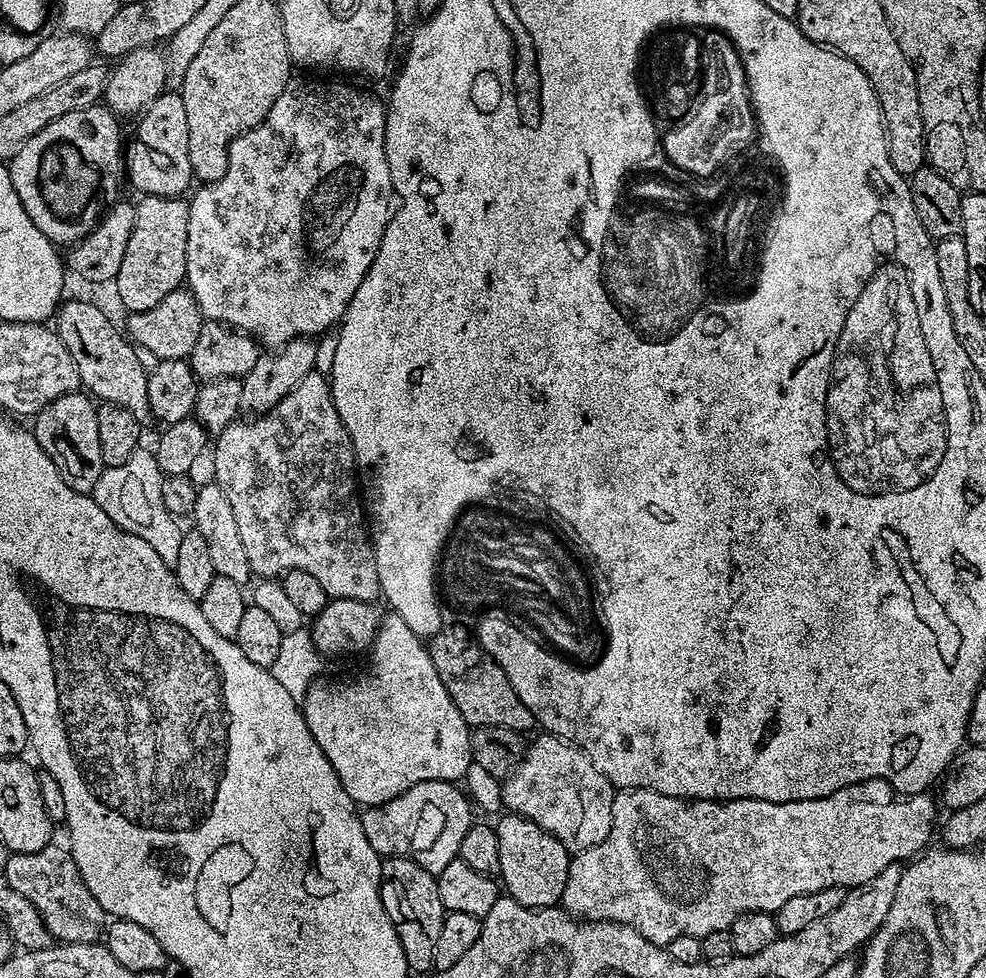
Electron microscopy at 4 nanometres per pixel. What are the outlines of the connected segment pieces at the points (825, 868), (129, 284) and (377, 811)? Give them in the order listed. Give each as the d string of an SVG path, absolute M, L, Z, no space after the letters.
M863 780L857 784L846 786L842 790L825 792L822 798L799 800L798 802L762 802L761 800L679 800L666 794L651 792L645 788L629 788L616 792L612 803L612 821L610 834L598 842L598 846L590 846L590 850L575 853L570 859L570 870L566 874L566 890L562 907L565 912L572 913L581 921L609 920L615 924L629 924L642 938L655 944L668 945L679 936L698 936L703 938L711 932L727 932L729 926L738 918L738 914L747 912L770 912L775 914L790 898L798 898L798 894L814 894L827 888L843 888L845 890L858 886L862 882L870 882L876 878L886 866L903 865L921 855L929 847L928 839L932 831L937 831L936 804L931 795L917 794L903 796L893 792L886 780Z
M141 195L135 201L134 230L130 234L130 242L126 242L126 254L122 254L122 266L118 266L118 274L114 281L116 296L128 307L129 313L150 310L150 306L158 306L166 294L185 283L186 277L186 226L190 226L190 210L188 200L179 196L146 196Z
M427 780L410 786L410 790L390 798L390 802L365 807L360 812L360 821L370 846L379 856L410 858L427 872L438 874L459 857L462 838L466 838L466 830L474 823L472 812L473 805L455 783Z

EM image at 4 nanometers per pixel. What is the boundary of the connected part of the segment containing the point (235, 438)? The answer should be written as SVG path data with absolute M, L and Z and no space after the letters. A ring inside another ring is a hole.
M315 370L312 371L295 390L286 394L286 398L279 400L269 412L249 420L252 420L249 424L237 422L226 426L226 430L218 433L210 456L212 454L212 468L216 471L214 483L222 486L222 491L225 492L226 498L230 501L230 506L234 506L234 519L238 521L242 547L246 550L246 558L250 558L253 573L260 578L279 578L290 570L306 570L306 574L314 574L314 578L318 578L318 582L322 582L322 590L326 590L326 594L330 598L375 601L381 595L380 583L378 582L376 555L372 549L370 528L366 523L366 508L362 503L361 493L358 491L356 455L352 449L350 434L346 430L342 418L338 418L338 410L334 410L334 398L332 397L332 385L329 377Z

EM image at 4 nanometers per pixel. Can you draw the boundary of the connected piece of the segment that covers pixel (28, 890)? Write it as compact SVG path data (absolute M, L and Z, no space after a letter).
M50 843L30 854L11 853L2 873L3 883L22 894L22 898L30 898L30 902L34 902L53 941L60 944L95 944L105 931L106 913L102 906L98 906L98 898L90 894L90 886L86 886L71 851L67 847L59 848L58 844Z

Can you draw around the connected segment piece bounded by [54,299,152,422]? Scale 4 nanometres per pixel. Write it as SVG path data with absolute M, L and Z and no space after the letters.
M65 299L54 317L54 327L66 350L70 350L70 358L74 358L81 385L97 401L122 406L141 422L152 416L146 394L149 369L139 364L131 339L112 325L111 318L98 305L88 300Z

